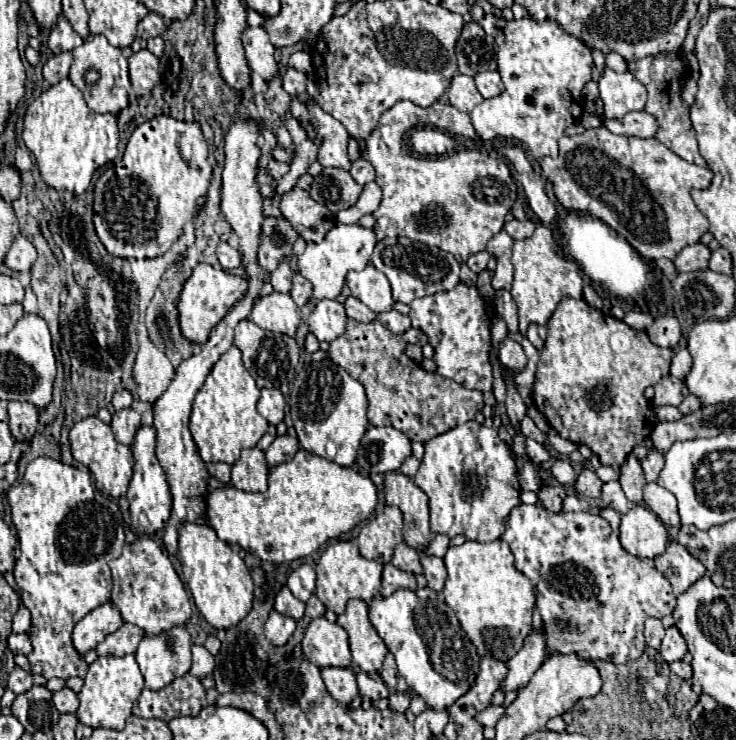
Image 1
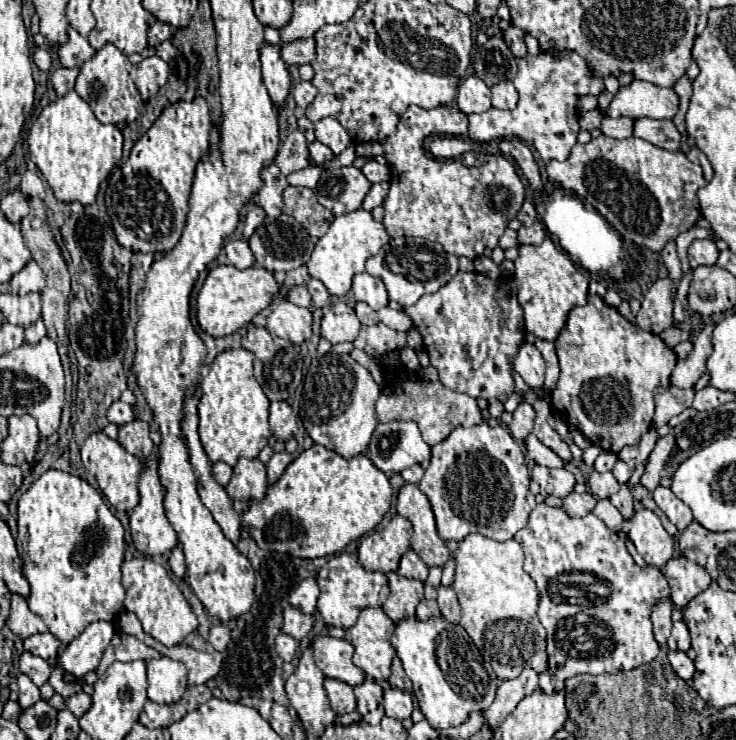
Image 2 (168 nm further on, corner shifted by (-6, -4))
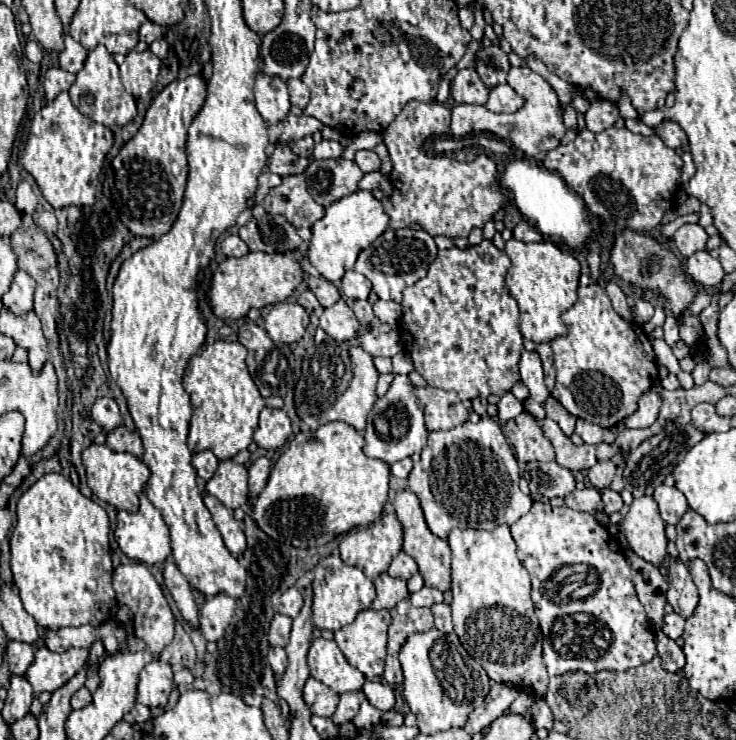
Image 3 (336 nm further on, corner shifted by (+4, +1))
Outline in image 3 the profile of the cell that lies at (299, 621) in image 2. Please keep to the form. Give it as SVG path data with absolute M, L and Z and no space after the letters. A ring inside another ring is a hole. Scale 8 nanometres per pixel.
M276 614L272 624L270 624L270 634L268 640L272 646L286 646L292 630L292 618L284 614Z

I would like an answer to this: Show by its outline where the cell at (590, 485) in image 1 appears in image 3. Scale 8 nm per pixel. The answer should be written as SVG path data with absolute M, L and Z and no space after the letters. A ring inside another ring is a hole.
M610 460L598 462L596 466L592 466L592 468L588 470L588 480L590 480L590 484L592 484L594 488L602 490L602 488L610 486L610 482L612 482L612 478L614 478L614 472L616 472L616 466L614 466Z

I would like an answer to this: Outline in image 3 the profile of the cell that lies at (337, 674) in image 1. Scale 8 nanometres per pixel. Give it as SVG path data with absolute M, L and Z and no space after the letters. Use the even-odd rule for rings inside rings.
M308 678L306 686L304 686L304 700L310 706L312 714L316 716L332 716L336 712L336 704L338 704L338 694L332 692L326 684L320 684L314 678Z

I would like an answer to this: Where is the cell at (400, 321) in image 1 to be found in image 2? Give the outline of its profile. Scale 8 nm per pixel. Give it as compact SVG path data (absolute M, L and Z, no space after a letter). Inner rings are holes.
M382 307L382 309L378 311L378 315L380 315L380 321L382 321L384 325L388 325L390 329L394 329L394 331L406 333L406 331L410 331L410 329L414 327L414 323L410 321L410 317L408 317L404 311L396 311L396 309L392 309L392 307Z

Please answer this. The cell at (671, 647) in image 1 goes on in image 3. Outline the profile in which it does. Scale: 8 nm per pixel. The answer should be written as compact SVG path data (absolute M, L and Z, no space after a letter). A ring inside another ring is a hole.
M676 612L666 614L666 616L664 616L664 624L662 624L662 632L664 632L668 638L672 638L672 640L680 638L682 632L684 632L684 618L678 616Z

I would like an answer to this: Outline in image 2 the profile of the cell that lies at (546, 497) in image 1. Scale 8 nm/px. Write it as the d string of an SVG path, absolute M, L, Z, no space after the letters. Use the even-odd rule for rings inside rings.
M570 493L564 499L564 509L566 513L570 513L570 517L584 517L594 509L594 505L596 505L596 497L592 493L584 493L584 495Z

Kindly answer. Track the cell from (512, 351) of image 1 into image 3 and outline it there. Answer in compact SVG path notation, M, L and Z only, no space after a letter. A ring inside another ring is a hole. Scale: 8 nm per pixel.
M522 352L520 356L520 376L522 382L526 384L526 388L530 390L530 398L534 402L538 402L540 406L544 406L546 398L550 396L548 388L544 386L544 374L542 374L542 362L540 356L536 352Z

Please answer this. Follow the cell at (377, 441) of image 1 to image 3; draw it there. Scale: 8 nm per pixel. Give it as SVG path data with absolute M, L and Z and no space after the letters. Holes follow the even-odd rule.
M394 374L390 390L376 400L376 404L368 414L368 424L364 430L364 440L366 440L364 454L370 458L384 460L386 464L394 464L416 452L422 452L426 438L428 438L428 432L424 426L424 416L412 394L410 378L406 374Z

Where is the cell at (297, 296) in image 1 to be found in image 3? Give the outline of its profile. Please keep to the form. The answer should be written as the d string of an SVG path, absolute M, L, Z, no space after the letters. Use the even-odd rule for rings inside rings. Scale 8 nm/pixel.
M310 276L310 278L308 278L308 290L318 298L318 302L320 302L324 308L328 308L328 306L332 306L334 302L340 300L338 288L336 288L332 282L328 282L326 278L322 278L322 276L318 276L318 278Z

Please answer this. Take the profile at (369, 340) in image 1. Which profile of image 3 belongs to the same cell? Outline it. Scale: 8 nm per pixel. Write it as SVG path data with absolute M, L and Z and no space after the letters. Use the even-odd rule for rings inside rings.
M424 386L424 388L414 388L414 396L424 412L424 422L430 432L454 428L466 422L470 416L470 412L456 396L456 392Z

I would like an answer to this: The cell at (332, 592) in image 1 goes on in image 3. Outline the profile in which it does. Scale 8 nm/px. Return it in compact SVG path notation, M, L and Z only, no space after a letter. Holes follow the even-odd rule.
M338 552L322 558L314 566L314 580L312 580L312 622L320 630L340 630L342 626L354 622L360 610L370 608L372 600L376 598L376 588L362 570L348 566L340 560Z

